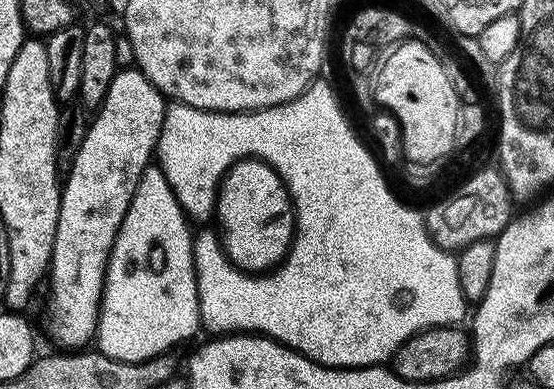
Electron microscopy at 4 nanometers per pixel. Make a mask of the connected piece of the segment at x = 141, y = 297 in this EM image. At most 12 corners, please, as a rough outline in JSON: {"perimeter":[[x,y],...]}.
{"perimeter":[[144,169],[106,266],[97,350],[167,354],[202,327],[196,239]]}

